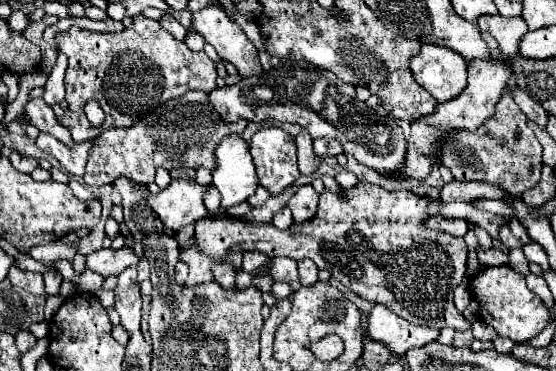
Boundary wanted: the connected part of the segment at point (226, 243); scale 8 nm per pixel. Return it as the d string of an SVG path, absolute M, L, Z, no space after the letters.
M359 183L355 189L347 191L347 197L341 199L329 191L319 197L317 215L307 223L293 223L289 229L281 231L275 225L257 225L245 223L237 219L229 219L221 215L217 219L199 219L195 223L195 243L199 249L215 259L225 259L235 251L263 251L271 257L291 257L295 261L311 259L319 269L331 271L335 279L339 279L345 287L349 287L361 299L371 303L381 303L389 307L399 317L409 323L443 329L451 327L455 331L471 329L471 321L467 321L453 305L453 289L463 283L465 265L467 265L467 245L461 237L453 237L449 233L431 231L425 227L427 205L433 199L419 197L413 191L385 191L379 185Z

